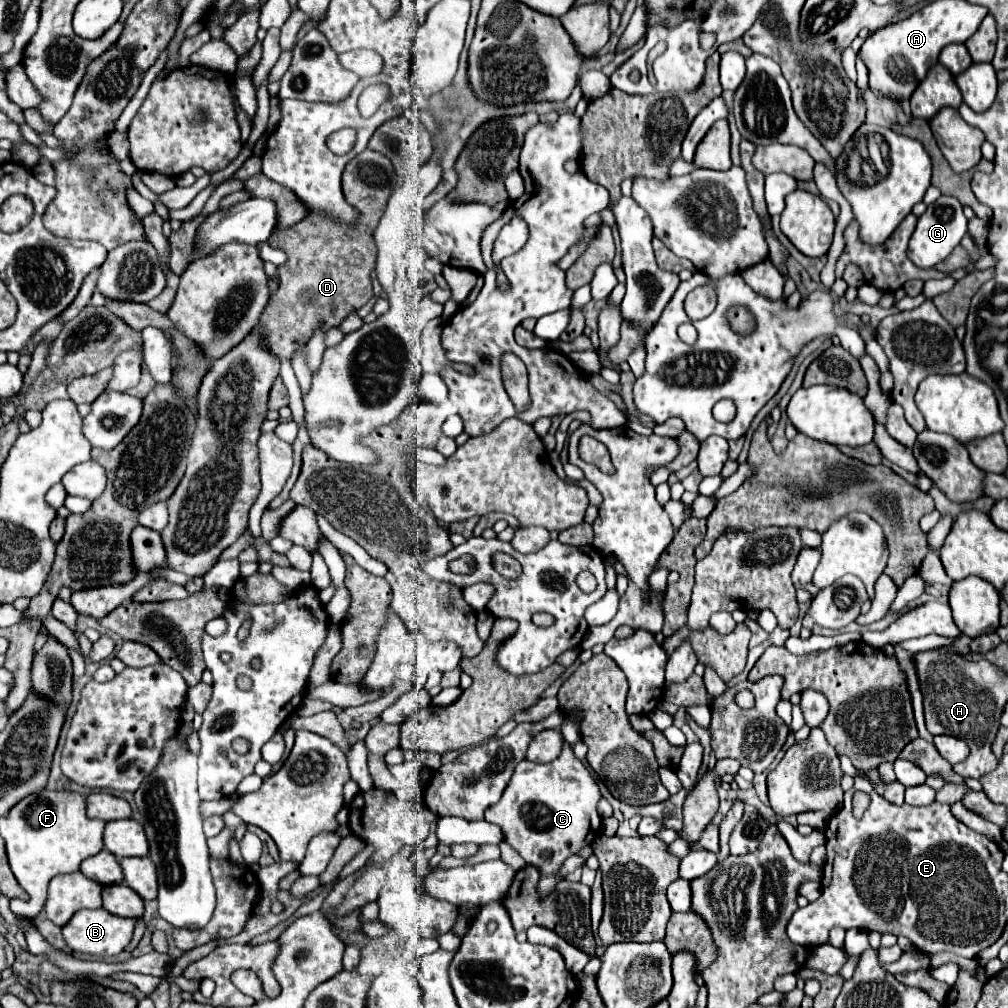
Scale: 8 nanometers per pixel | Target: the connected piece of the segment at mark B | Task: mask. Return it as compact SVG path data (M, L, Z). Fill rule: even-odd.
M103 908L97 910L79 910L73 914L73 918L63 926L63 938L67 946L73 952L83 954L97 954L97 956L115 956L125 950L125 946L131 942L133 936L133 918L119 918Z

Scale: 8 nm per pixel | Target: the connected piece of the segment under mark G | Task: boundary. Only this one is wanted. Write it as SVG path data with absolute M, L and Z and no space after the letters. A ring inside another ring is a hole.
M939 196L933 204L929 204L927 212L919 218L917 228L909 240L907 256L919 268L933 268L935 264L943 262L955 246L959 246L961 238L967 234L967 218L963 214L963 206L953 196Z

